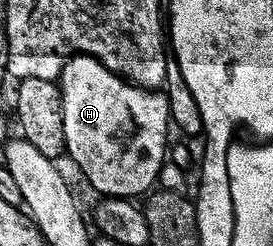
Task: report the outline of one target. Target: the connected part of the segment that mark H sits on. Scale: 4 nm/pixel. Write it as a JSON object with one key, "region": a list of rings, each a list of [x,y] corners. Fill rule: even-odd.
{"region":[[[87,54],[68,57],[58,76],[57,85],[63,92],[66,153],[69,158],[71,154],[72,160],[79,165],[80,172],[87,177],[96,195],[126,199],[135,196],[131,194],[146,195],[156,185],[159,169],[168,157],[167,126],[169,130],[171,109],[167,106],[166,93],[136,86]]]}

